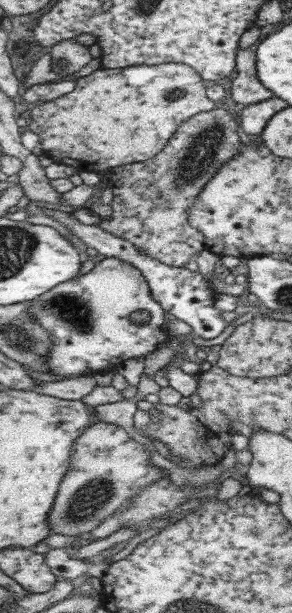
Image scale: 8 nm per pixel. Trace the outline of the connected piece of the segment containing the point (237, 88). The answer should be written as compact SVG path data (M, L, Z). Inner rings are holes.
M238 48L236 51L236 78L232 80L232 93L230 102L240 103L246 106L259 104L274 97L272 92L268 92L260 80L256 77L256 56L254 50Z

